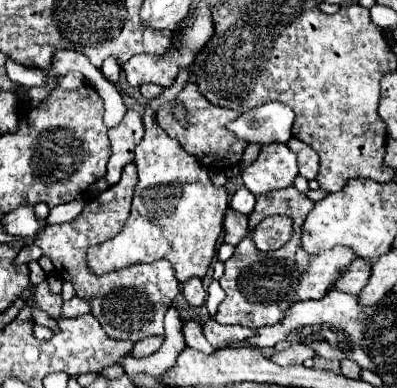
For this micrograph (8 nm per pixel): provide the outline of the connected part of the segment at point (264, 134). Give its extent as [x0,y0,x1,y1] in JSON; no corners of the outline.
[228,103,296,143]

